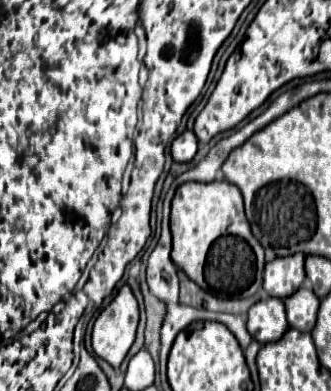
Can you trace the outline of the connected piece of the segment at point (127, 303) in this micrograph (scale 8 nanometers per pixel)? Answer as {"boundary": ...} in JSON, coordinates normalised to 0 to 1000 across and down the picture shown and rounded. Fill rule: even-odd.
{"boundary":[[[372,726],[353,757],[305,793],[281,829],[275,890],[323,921],[341,941],[360,941],[390,900],[420,824],[420,783],[384,726]]]}

